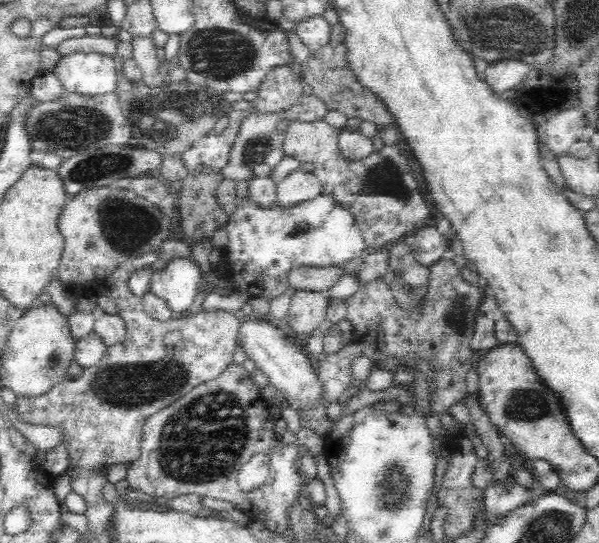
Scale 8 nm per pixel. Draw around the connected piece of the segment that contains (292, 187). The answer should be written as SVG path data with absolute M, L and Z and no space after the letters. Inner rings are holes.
M299 168L277 183L276 200L285 207L295 206L321 195L321 190L314 173Z

